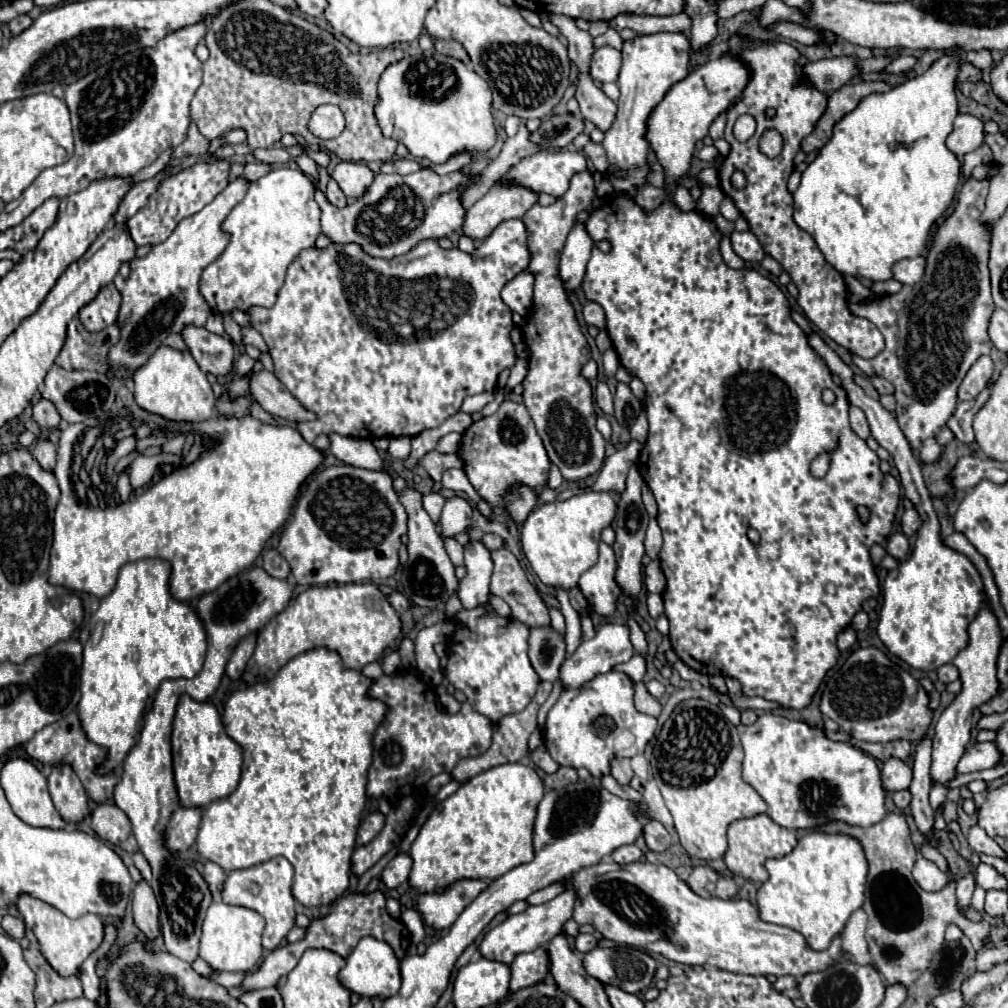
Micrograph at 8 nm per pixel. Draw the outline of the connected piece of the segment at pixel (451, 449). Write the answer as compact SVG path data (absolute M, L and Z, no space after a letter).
M448 433L436 443L436 451L438 453L458 453L460 451L460 439L462 439L460 433Z

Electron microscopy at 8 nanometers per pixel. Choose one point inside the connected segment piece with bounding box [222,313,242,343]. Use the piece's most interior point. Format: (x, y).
(232, 328)

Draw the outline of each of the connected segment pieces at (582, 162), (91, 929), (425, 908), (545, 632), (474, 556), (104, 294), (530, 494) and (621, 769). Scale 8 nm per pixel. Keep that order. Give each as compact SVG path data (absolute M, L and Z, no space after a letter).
M538 151L514 165L502 179L524 185L536 193L562 197L568 191L570 179L586 169L586 157L578 151Z
M20 895L16 901L16 907L18 907L22 919L26 921L26 927L30 927L34 931L34 935L38 937L40 951L46 957L46 961L64 977L76 975L82 961L92 951L96 951L104 939L104 925L102 925L102 919L98 915L70 919L62 911L58 911L56 907L40 901L32 895Z
M462 879L456 881L444 893L426 893L418 897L418 911L426 925L434 929L448 929L458 915L468 907L488 883L480 879Z
M552 625L530 629L528 657L542 681L556 681L562 661L566 659L566 641Z
M470 541L464 547L464 561L468 575L460 581L458 599L462 609L476 609L488 601L488 585L494 565L490 551L480 541Z
M108 283L98 291L98 295L88 305L80 309L78 319L84 325L84 329L88 329L88 333L106 329L108 325L116 323L120 301L120 291L114 287L114 283Z
M514 487L510 493L508 493L508 507L506 511L512 515L514 521L526 521L526 517L530 515L530 511L536 507L538 503L538 497L536 493L530 489L530 487Z
M614 759L612 761L612 777L620 783L620 785L628 785L634 777L634 771L630 767L630 759Z

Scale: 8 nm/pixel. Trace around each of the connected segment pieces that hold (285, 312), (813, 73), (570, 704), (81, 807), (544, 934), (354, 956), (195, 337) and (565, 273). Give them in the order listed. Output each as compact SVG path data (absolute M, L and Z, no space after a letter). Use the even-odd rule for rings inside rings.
M508 219L502 221L484 241L480 247L474 249L474 253L464 253L458 247L452 249L442 249L438 241L420 241L416 249L410 249L408 253L400 257L392 257L392 261L384 261L380 257L368 257L360 245L336 245L330 243L326 249L310 247L300 253L296 261L286 271L286 281L278 291L278 299L274 307L264 309L264 307L248 307L246 315L250 317L250 325L264 337L268 345L268 353L274 361L274 375L278 381L304 405L304 409L314 411L318 415L316 421L304 421L296 423L296 429L304 435L308 443L312 443L318 435L326 433L338 433L338 435L348 435L348 437L360 437L360 439L376 439L376 437L416 437L426 429L438 427L442 421L448 417L456 415L460 411L460 405L466 395L476 395L482 391L488 391L496 385L498 375L502 369L512 367L516 363L516 353L514 345L510 341L510 331L512 331L512 311L504 301L500 299L502 287L522 273L528 267L530 261L530 251L528 251L528 233L526 227L520 219Z
M834 57L806 63L802 73L808 85L820 89L820 93L832 93L846 85L854 75L858 75L858 67L854 57Z
M610 671L586 683L580 689L564 689L560 699L548 713L544 727L544 745L550 757L564 767L586 767L592 777L600 779L610 773L612 757L634 757L644 753L648 741L654 737L656 719L636 711L634 683L626 673ZM626 737L626 745L618 743Z
M60 765L50 771L48 789L58 813L66 823L78 825L84 821L88 815L88 797L70 765Z
M570 889L570 891L560 893L558 897L554 897L554 899L548 901L548 903L530 905L526 911L522 911L522 913L518 913L518 915L510 915L504 923L500 923L498 927L490 929L490 931L484 935L484 941L480 943L480 953L482 953L482 957L492 959L492 961L502 961L502 963L508 963L508 965L510 965L516 955L534 951L534 949L538 949L540 945L548 945L548 941L562 931L564 923L566 923L568 919L572 919L574 901L576 901L576 891Z
M362 937L350 957L346 959L346 967L338 973L340 983L350 989L352 993L358 993L360 997L382 997L388 999L398 993L400 989L400 965L392 951L392 947L386 941L376 941L376 937Z
M186 325L180 337L204 373L224 377L234 372L234 345L226 335L214 335L204 327Z
M576 221L566 237L562 257L560 257L560 277L564 281L566 291L580 287L592 247L594 247L594 241L592 237L588 237L584 223Z

